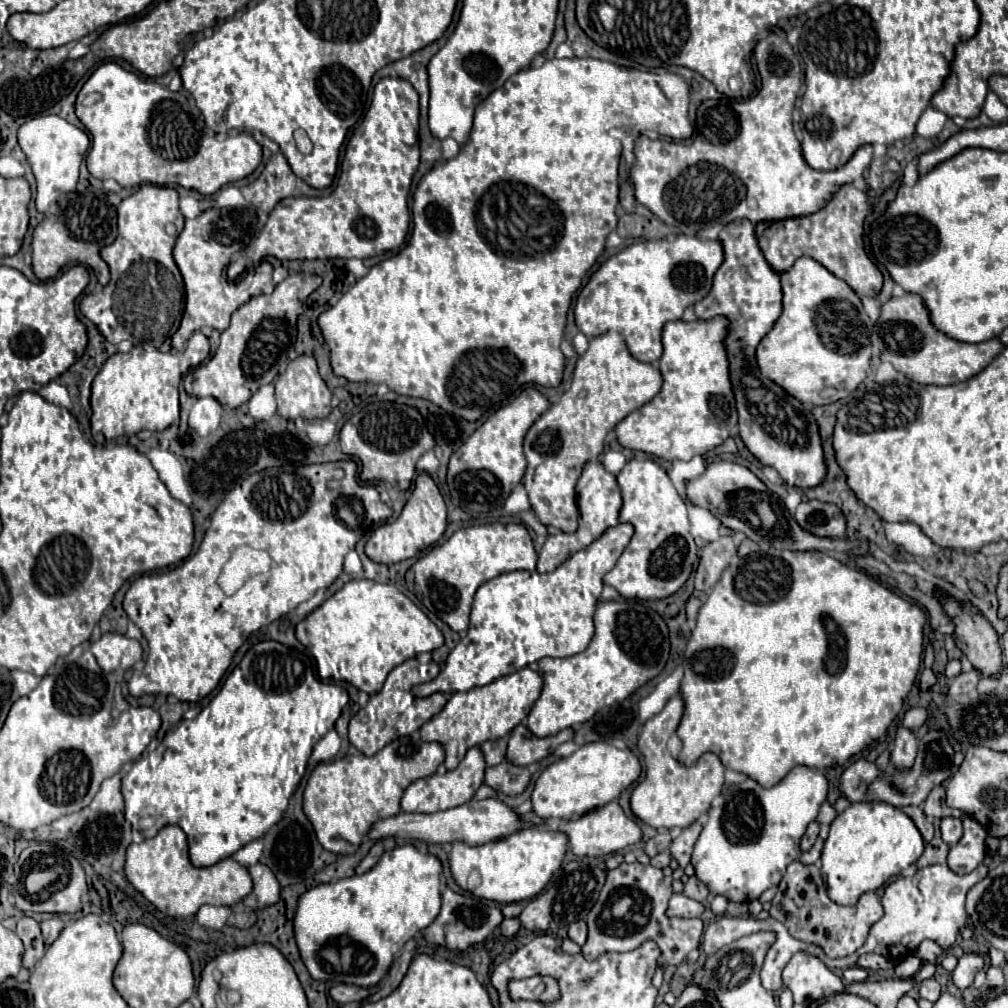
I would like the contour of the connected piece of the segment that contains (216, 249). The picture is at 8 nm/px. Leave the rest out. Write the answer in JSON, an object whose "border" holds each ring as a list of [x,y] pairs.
{"border":[[[207,209],[199,217],[185,221],[185,229],[177,237],[173,257],[185,283],[183,319],[191,317],[191,323],[197,329],[211,327],[217,331],[225,331],[229,327],[229,317],[233,315],[233,311],[237,311],[251,297],[261,293],[271,293],[274,290],[273,267],[267,261],[262,261],[254,271],[245,273],[246,276],[237,283],[229,283],[225,277],[229,255],[233,255],[233,251],[241,251],[243,243],[249,243],[255,237],[253,225],[255,225],[253,213],[237,215],[237,211],[231,211],[223,217],[221,209]]]}

